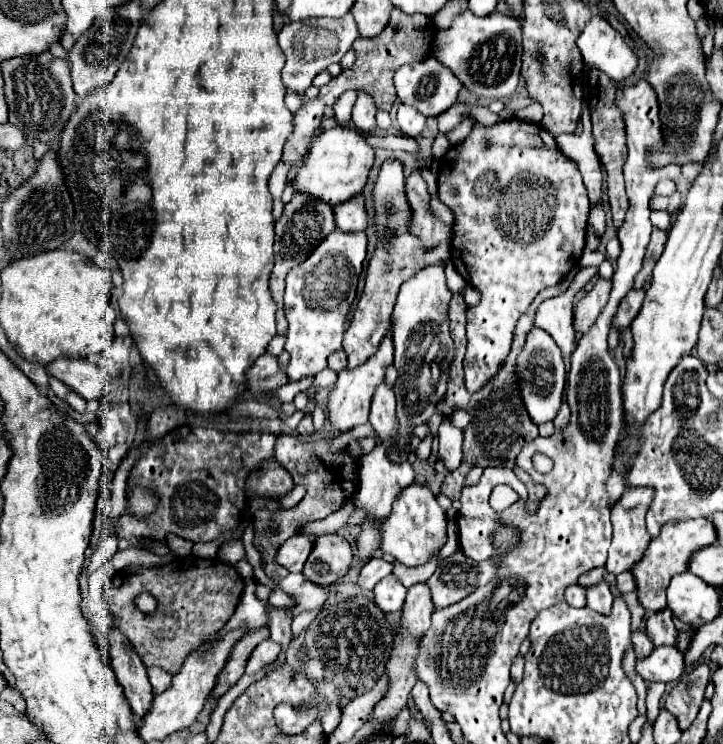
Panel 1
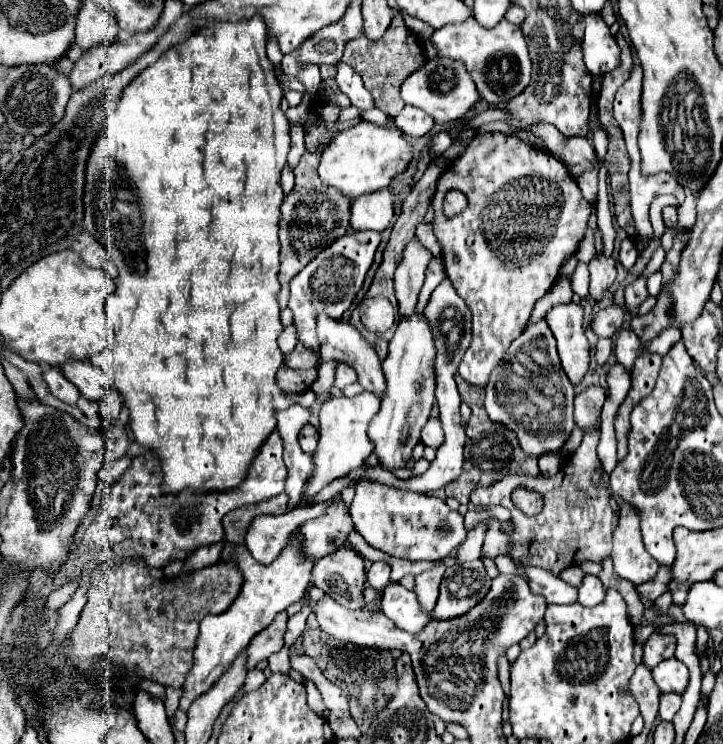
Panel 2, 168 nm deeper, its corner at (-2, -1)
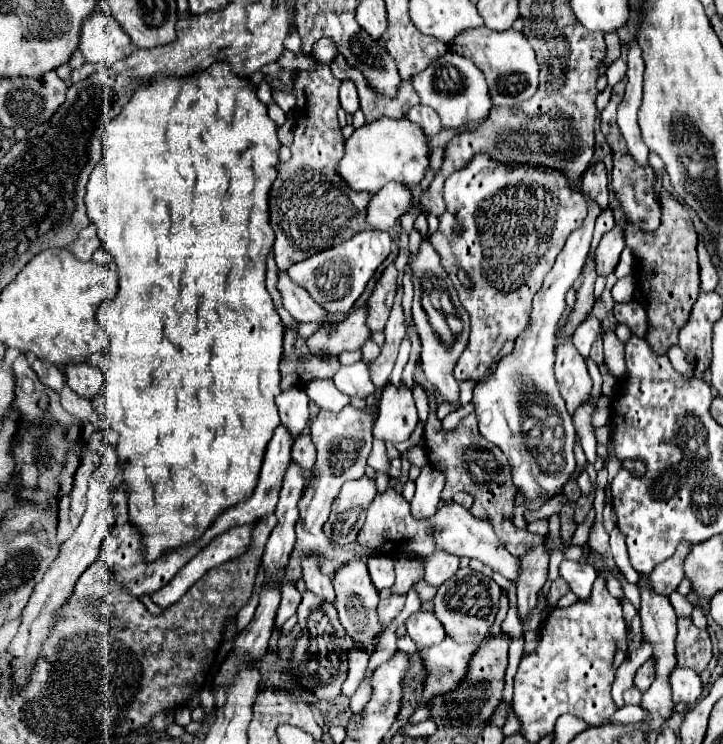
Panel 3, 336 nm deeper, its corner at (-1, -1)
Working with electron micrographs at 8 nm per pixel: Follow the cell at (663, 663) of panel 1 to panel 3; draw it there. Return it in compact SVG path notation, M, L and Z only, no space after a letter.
M675 667L671 671L671 691L673 691L673 703L695 703L697 697L701 695L703 683L699 679L699 675L693 669L687 667Z

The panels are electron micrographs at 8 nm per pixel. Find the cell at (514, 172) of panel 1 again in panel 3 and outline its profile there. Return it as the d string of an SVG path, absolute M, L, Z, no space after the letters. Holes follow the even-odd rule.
M479 153L479 157L473 157L463 169L459 169L459 173L453 173L453 175L445 181L445 185L443 185L443 199L447 201L447 213L439 215L439 227L437 227L437 231L429 237L429 241L431 241L431 245L435 247L435 251L439 253L441 265L443 265L443 269L449 273L451 281L453 281L457 293L459 293L461 305L463 305L463 307L469 311L469 315L471 315L471 335L469 335L469 343L467 343L463 355L461 355L459 361L457 361L455 379L457 379L457 381L481 381L481 379L485 377L485 373L491 369L491 365L493 365L493 361L497 359L497 355L501 353L505 341L517 339L519 333L527 327L529 315L531 315L531 299L533 299L533 295L541 289L543 277L551 271L551 267L553 267L553 263L555 263L555 257L557 257L559 251L563 249L563 245L565 245L567 237L571 235L571 231L575 231L575 229L579 229L579 225L583 225L583 217L587 217L587 203L585 203L585 199L583 199L583 195L581 195L579 191L573 191L573 189L567 187L567 181L565 181L563 173L559 173L559 171L553 169L553 167L529 165L529 163L521 163L521 165L517 165L517 167L509 167L509 165L499 165L499 161L491 161L491 157L483 157L483 153ZM455 225L461 227L461 233L455 231ZM459 267L467 271L469 279L471 279L471 287L465 287L465 285L457 279L457 269L459 269Z

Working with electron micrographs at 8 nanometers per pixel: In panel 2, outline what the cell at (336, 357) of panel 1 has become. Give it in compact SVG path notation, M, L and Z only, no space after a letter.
M338 363L334 385L336 385L338 389L344 389L346 385L352 385L352 383L356 383L356 381L358 381L356 371L354 371L350 365L346 365L346 363Z

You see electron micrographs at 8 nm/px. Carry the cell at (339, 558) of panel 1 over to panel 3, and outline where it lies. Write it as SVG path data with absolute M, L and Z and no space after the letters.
M361 561L345 563L341 569L337 569L333 573L333 589L335 589L335 595L337 595L335 597L335 609L339 613L341 625L345 627L347 635L353 637L355 643L361 643L369 651L373 651L375 635L379 633L379 623L377 623L377 615L375 615L379 597L377 597L377 589L373 587L373 583L369 579L367 565L361 563Z

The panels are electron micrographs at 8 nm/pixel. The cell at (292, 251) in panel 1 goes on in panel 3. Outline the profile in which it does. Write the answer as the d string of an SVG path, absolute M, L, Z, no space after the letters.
M317 65L315 71L299 71L295 77L293 95L297 97L297 105L293 109L295 117L295 143L291 147L291 159L287 163L279 163L279 175L275 179L275 185L271 187L271 227L275 231L275 263L279 273L287 271L293 263L299 263L319 251L325 251L345 239L351 239L355 233L371 229L365 223L365 207L369 203L367 193L353 191L337 173L335 165L343 157L343 135L337 121L337 109L339 109L339 85L341 81L333 77L329 65Z

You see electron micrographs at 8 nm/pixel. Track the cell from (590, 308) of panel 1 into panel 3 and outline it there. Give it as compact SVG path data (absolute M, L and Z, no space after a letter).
M619 227L607 231L601 237L599 247L595 251L595 273L599 277L607 277L609 273L613 273L613 269L619 263L619 255L623 247L625 247L625 241L623 241L623 231Z

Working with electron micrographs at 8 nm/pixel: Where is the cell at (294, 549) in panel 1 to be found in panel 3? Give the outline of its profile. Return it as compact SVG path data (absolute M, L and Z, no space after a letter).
M361 477L359 481L347 481L339 495L333 501L331 515L323 527L323 533L327 535L329 541L339 541L343 535L355 527L357 521L357 531L363 525L367 505L373 501L377 489L375 483L369 481L367 477Z

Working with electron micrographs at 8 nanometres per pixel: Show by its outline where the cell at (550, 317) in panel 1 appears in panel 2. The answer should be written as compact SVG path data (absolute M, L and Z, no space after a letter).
M576 303L556 305L546 315L546 321L558 341L562 369L572 385L578 385L590 367L590 349L582 329L582 315L582 307Z

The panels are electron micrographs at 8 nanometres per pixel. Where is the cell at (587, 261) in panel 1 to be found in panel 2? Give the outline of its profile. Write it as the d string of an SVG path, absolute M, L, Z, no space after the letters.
M580 263L572 275L572 291L580 297L586 299L588 297L588 265Z

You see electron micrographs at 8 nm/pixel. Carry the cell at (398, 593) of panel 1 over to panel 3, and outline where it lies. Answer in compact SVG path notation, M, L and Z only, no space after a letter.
M423 609L411 613L405 621L407 627L407 635L417 643L417 647L431 647L435 643L439 643L447 633L443 631L443 625L439 623L439 619L435 617L435 613L427 613Z

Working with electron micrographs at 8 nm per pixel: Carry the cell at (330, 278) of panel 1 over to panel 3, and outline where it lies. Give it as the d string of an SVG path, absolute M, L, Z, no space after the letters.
M371 229L371 231L357 233L355 237L343 241L343 243L339 243L339 245L335 245L323 253L317 253L313 257L309 257L307 261L291 265L287 275L291 277L291 281L295 281L303 289L307 289L307 293L311 293L311 297L325 311L347 315L349 309L353 307L353 303L357 301L357 297L363 293L367 281L373 277L375 269L389 255L389 251L391 251L389 233Z

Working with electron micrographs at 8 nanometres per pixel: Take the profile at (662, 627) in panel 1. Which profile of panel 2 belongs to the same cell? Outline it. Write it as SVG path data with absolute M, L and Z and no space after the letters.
M658 631L652 633L652 637L644 645L644 665L648 669L654 669L660 661L674 657L674 647L676 647L674 637L660 635Z

